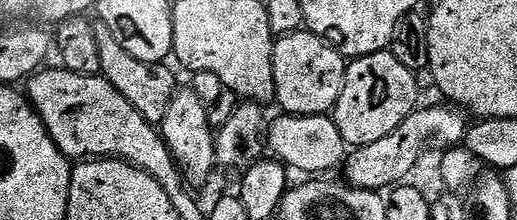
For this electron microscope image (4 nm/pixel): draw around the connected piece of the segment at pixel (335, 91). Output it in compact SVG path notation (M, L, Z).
M310 30L280 36L273 54L275 100L289 116L325 116L334 109L345 86L348 61Z

